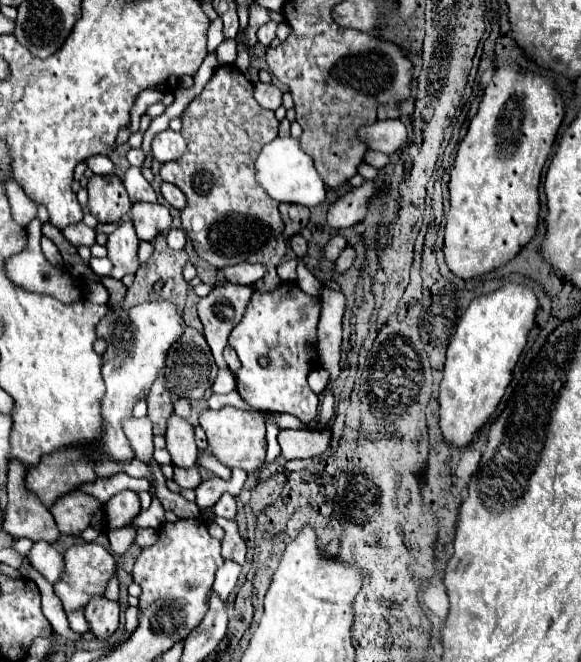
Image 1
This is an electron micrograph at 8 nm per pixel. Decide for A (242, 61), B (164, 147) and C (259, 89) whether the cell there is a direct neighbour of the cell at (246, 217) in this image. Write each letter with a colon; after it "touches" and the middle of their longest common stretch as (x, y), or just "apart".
A: touches (238, 68)
B: touches (184, 149)
C: touches (258, 102)

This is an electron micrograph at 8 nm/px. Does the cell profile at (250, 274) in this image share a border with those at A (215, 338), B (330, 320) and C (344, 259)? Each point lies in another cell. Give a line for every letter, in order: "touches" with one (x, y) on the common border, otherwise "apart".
A: touches (239, 284)
B: apart
C: apart

